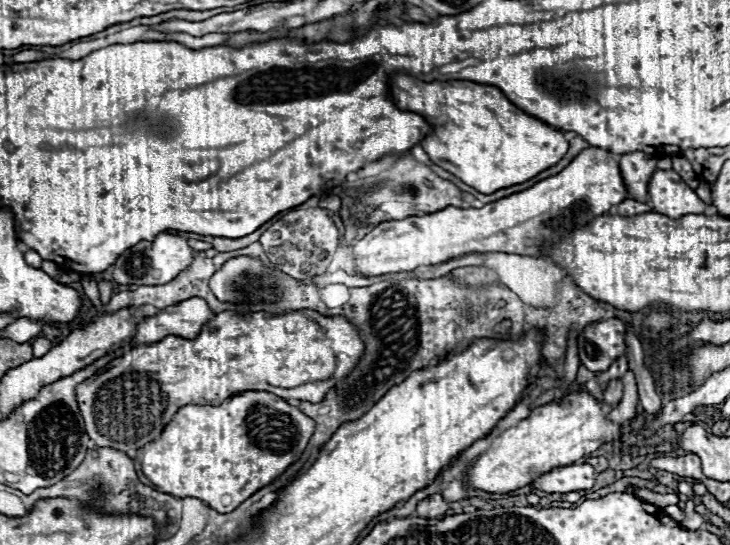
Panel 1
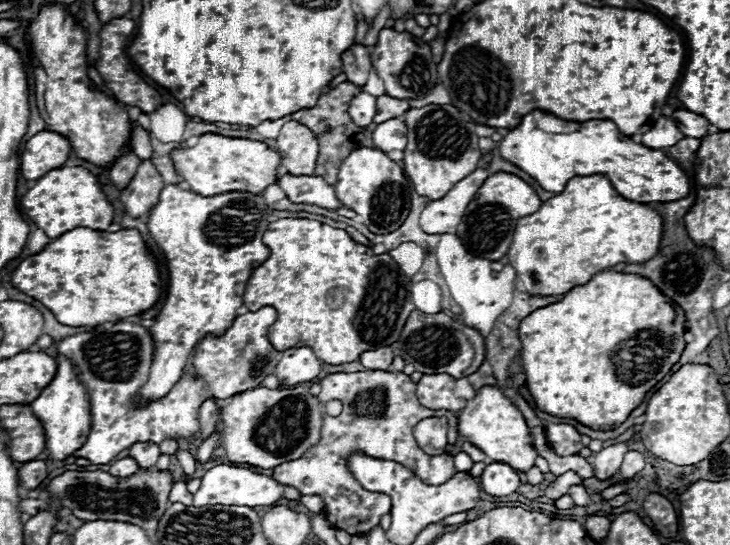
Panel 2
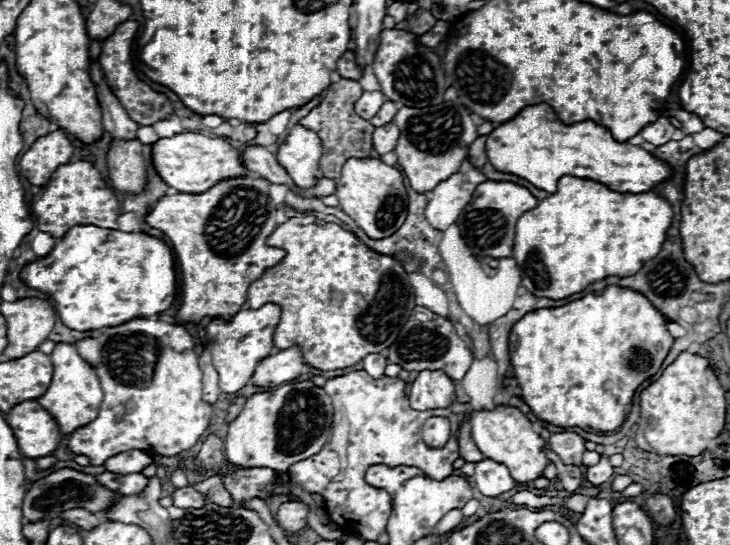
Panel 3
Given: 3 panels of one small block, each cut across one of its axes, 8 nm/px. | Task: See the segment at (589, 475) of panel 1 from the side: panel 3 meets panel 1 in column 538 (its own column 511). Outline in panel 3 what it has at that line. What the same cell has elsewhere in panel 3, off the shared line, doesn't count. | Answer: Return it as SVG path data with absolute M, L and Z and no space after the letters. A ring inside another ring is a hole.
M486 458L482 462L476 462L474 486L480 494L488 498L498 498L504 492L510 492L516 486L516 482L504 464Z

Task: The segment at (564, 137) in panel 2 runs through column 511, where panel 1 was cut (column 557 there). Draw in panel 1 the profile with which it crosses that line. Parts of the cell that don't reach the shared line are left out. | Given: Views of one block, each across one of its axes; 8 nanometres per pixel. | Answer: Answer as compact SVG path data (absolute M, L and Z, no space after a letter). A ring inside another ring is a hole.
M394 72L390 76L390 94L400 110L416 112L430 124L432 132L420 142L430 160L482 194L534 178L560 162L568 150L568 140L560 130L516 108L496 86L468 80L424 82Z

